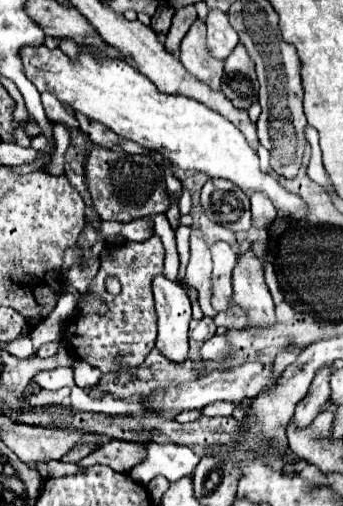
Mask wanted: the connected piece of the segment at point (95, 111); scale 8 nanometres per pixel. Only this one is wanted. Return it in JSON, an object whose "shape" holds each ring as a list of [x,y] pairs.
{"shape":[[[45,45],[25,47],[25,51],[21,51],[21,61],[23,61],[25,77],[39,89],[39,93],[49,91],[49,93],[57,95],[57,99],[71,105],[75,111],[87,115],[89,119],[107,125],[111,131],[119,133],[119,137],[131,139],[151,151],[161,153],[173,167],[207,173],[209,177],[229,179],[235,185],[239,185],[245,193],[263,191],[263,193],[267,193],[267,197],[273,201],[273,205],[283,215],[307,213],[305,203],[297,195],[283,189],[273,175],[267,175],[259,169],[257,153],[247,145],[243,133],[229,119],[225,119],[223,115],[217,115],[215,111],[211,111],[203,103],[193,101],[189,97],[165,95],[165,93],[157,91],[157,87],[145,75],[141,75],[137,69],[133,69],[127,61],[123,61],[123,59],[97,59],[95,55],[89,55],[87,51],[79,51],[77,59],[69,59],[59,49],[47,49]]]}

